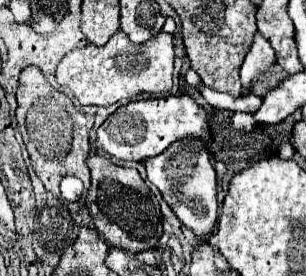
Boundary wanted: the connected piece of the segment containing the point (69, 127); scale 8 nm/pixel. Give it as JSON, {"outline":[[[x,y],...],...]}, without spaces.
{"outline":[[[27,66],[19,76],[17,88],[17,126],[31,156],[35,174],[43,186],[59,198],[59,182],[65,176],[77,176],[83,180],[85,190],[89,188],[89,168],[85,164],[89,156],[89,128],[93,116],[75,108],[75,104],[55,88],[51,88],[37,66]]]}

